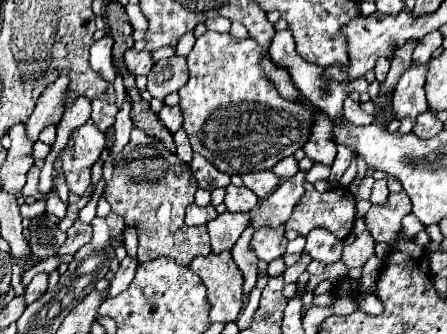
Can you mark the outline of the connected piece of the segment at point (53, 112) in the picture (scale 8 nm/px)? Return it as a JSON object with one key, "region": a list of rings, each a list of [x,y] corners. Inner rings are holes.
{"region":[[[59,78],[53,84],[49,84],[49,88],[45,88],[39,104],[35,106],[33,114],[29,116],[29,120],[25,122],[25,132],[27,138],[37,142],[39,140],[39,132],[49,126],[49,124],[59,124],[61,114],[63,114],[63,96],[67,92],[67,78]]]}

